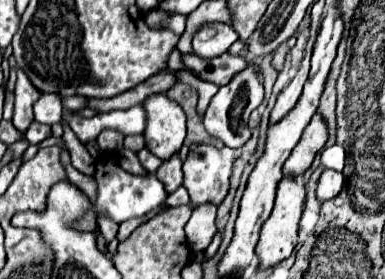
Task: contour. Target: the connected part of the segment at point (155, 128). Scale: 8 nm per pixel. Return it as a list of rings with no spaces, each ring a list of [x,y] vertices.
[[[161,94],[149,96],[143,110],[147,114],[147,128],[143,132],[147,148],[161,160],[177,154],[185,140],[185,114],[181,106]]]

